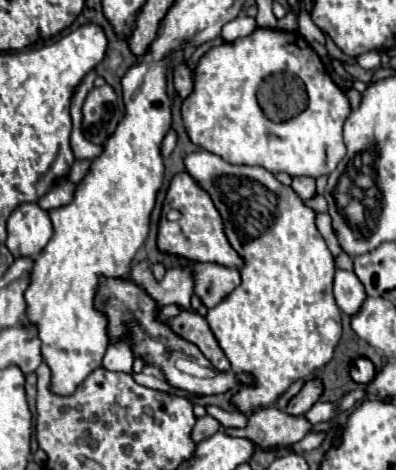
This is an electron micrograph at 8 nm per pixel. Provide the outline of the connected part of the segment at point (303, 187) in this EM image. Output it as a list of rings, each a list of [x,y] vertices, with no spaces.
[[[292,177],[290,187],[296,191],[296,195],[300,199],[312,199],[314,191],[316,191],[316,185],[314,185],[312,177]]]

